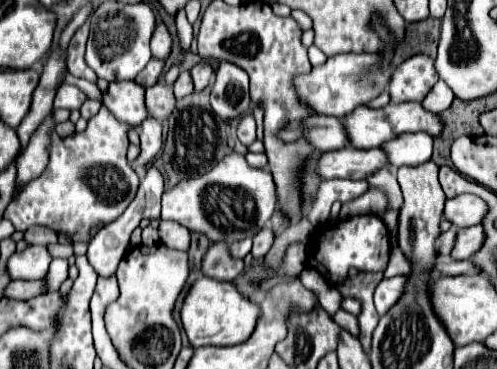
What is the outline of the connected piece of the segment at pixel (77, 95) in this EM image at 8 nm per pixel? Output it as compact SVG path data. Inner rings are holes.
M61 84L55 96L55 108L79 108L86 100L86 95L77 88L69 84Z

